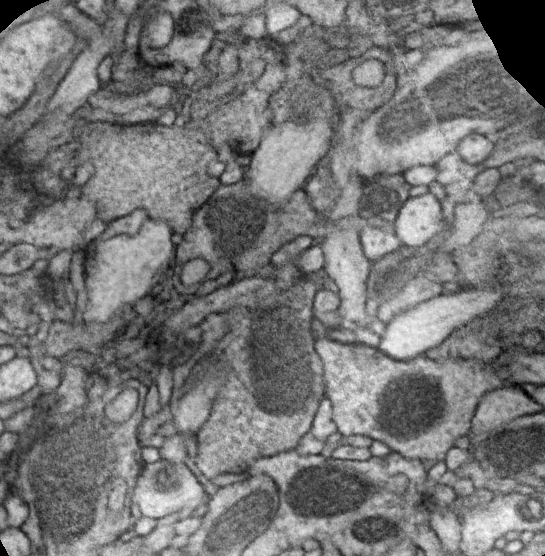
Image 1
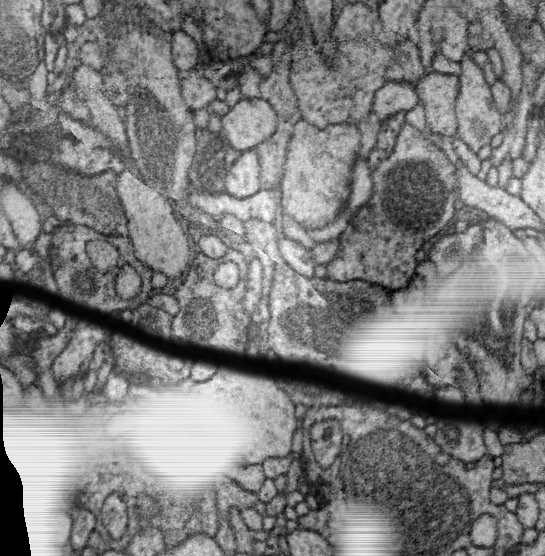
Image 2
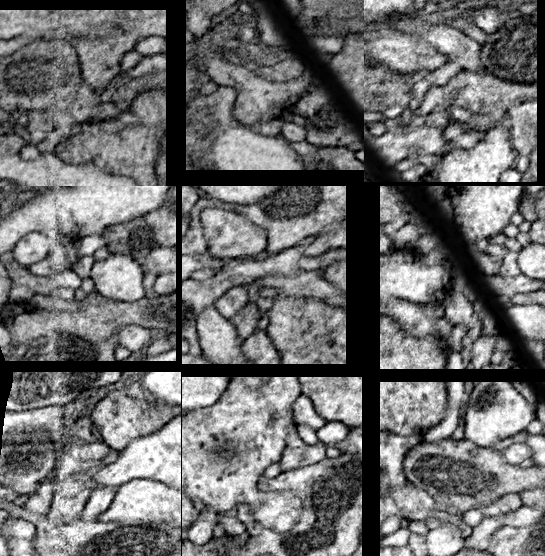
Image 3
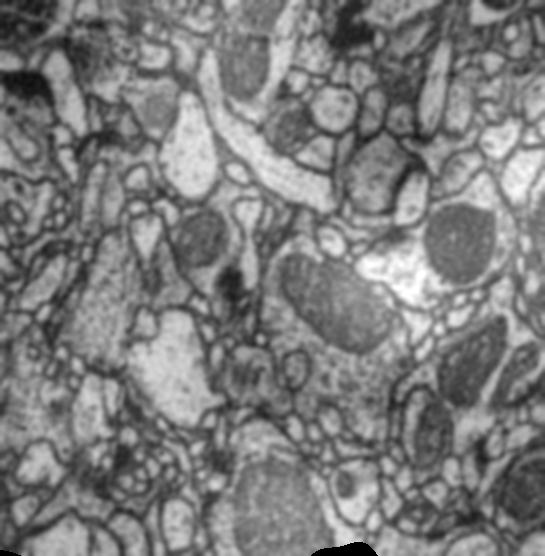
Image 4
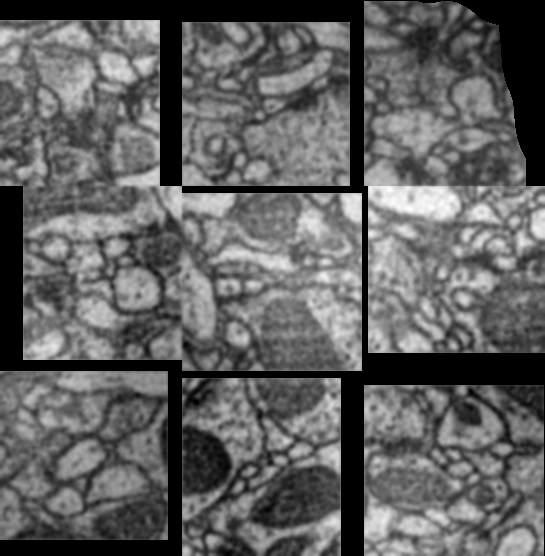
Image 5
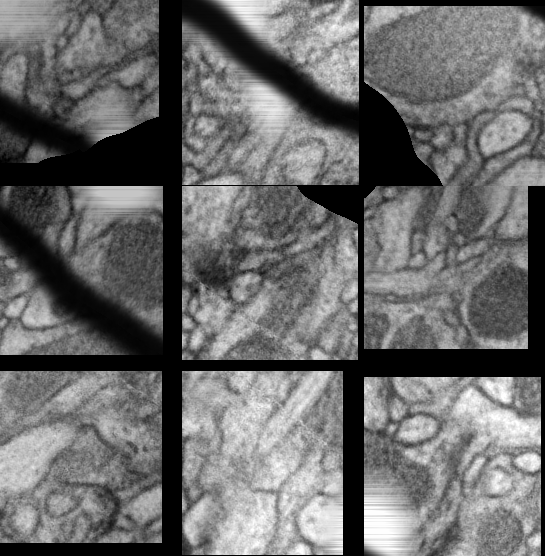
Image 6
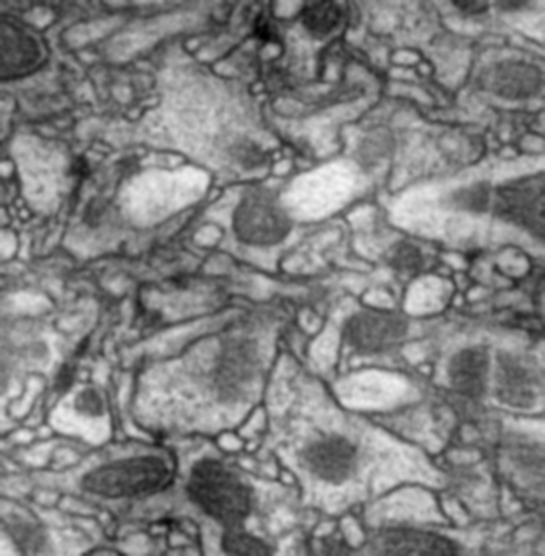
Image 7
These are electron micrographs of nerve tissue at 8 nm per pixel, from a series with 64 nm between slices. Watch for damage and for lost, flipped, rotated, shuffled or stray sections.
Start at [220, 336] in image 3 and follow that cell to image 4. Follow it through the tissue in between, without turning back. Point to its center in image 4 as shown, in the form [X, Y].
[300, 186]

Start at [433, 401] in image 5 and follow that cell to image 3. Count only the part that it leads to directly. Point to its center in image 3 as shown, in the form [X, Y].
[483, 347]

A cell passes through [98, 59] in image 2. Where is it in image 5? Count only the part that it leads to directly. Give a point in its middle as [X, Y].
[3, 163]

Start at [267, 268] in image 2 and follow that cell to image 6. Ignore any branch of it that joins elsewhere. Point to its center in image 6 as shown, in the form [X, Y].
[478, 444]

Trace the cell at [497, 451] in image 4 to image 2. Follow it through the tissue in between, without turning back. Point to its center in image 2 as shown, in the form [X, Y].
[529, 360]

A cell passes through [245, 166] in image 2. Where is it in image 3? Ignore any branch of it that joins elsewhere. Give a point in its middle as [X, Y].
[166, 284]

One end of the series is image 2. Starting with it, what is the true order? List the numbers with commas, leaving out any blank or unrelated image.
2, 6, 4, 5, 1, 7, 3

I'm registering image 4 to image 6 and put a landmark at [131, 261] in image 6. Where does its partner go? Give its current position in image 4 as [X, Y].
[360, 323]

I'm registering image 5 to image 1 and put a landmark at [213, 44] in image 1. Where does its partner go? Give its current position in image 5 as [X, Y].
[198, 65]

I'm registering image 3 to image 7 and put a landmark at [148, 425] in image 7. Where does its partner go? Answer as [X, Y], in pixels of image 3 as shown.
[432, 421]

